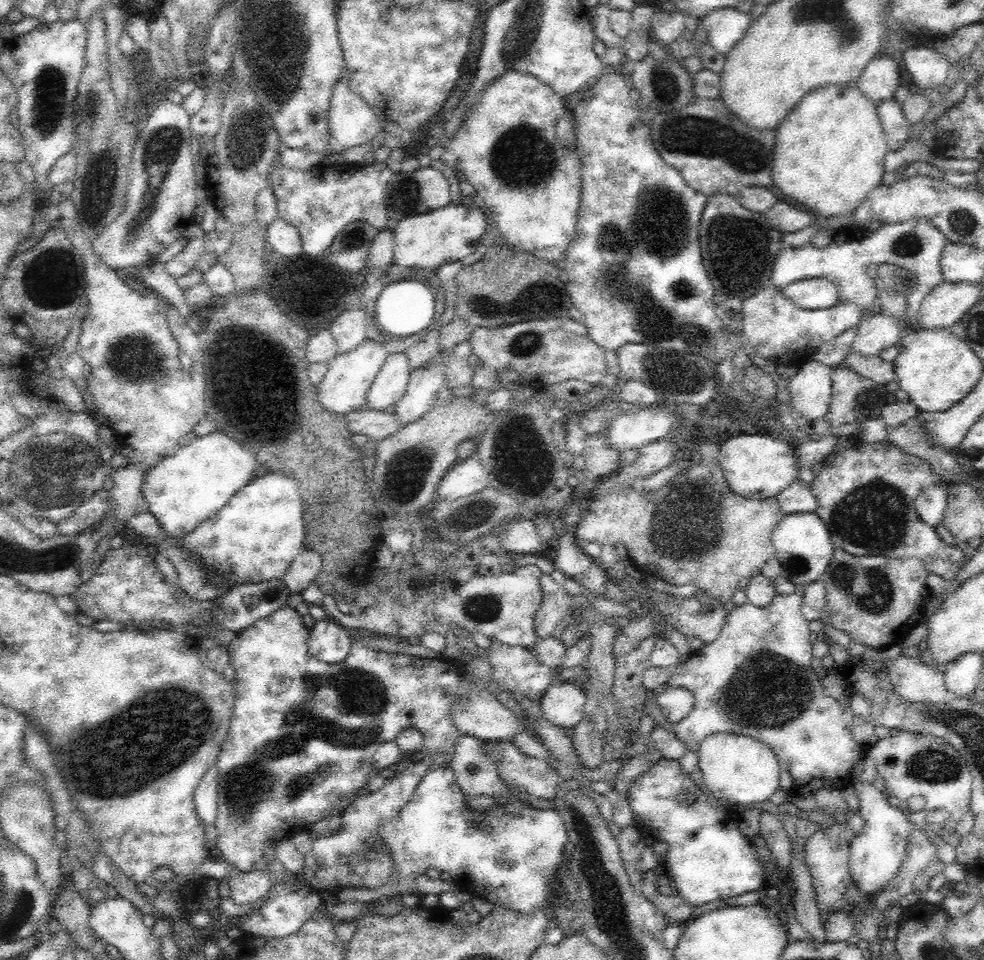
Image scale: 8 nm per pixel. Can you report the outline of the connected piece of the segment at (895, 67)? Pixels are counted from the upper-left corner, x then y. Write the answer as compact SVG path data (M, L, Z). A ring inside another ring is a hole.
M888 56L876 57L867 62L855 83L873 103L890 100L900 86L900 64Z

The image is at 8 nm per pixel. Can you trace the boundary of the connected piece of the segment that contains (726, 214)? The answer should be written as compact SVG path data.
M716 193L707 197L706 208L701 214L700 244L702 261L717 294L756 294L765 288L772 276L774 264L782 250L782 232L774 230L764 214L752 212L736 199L734 195Z

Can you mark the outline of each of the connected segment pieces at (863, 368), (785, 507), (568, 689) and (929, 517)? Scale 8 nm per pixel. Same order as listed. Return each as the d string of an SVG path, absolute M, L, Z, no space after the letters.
M851 350L844 359L843 366L854 370L863 378L872 380L876 385L886 386L889 382L896 380L894 362L882 360L879 355L860 355Z
M796 479L783 491L780 491L775 499L784 515L814 512L817 507L816 497L810 492L810 487L802 483L800 479Z
M556 680L539 702L548 723L562 729L574 729L584 719L587 696L578 683Z
M928 484L920 490L915 507L920 519L936 528L941 525L947 506L947 487L944 484Z

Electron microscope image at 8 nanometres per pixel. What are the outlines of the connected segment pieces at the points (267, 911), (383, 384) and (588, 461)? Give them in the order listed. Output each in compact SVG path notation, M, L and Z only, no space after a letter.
M289 887L277 892L276 897L262 907L246 913L242 918L242 930L250 934L270 936L273 939L294 934L323 904L318 890L297 890Z
M391 350L382 369L366 392L365 408L384 411L404 396L411 374L404 352Z
M608 425L596 434L588 435L583 453L585 471L593 480L606 478L620 468L621 453L608 441Z

